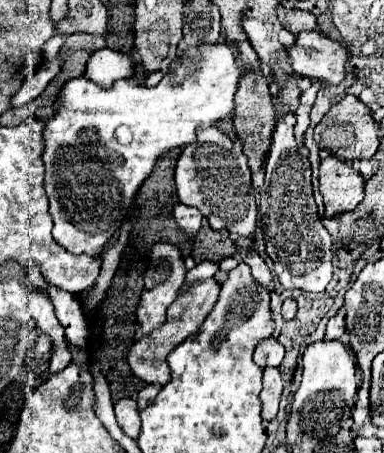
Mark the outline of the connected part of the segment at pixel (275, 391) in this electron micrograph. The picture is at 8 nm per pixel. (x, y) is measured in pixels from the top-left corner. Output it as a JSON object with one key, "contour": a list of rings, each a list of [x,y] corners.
{"contour":[[[266,367],[264,369],[264,377],[262,377],[262,393],[260,393],[260,401],[262,401],[262,419],[270,421],[276,417],[278,413],[278,403],[280,403],[280,395],[282,395],[282,377],[280,377],[280,369],[276,367]]]}

